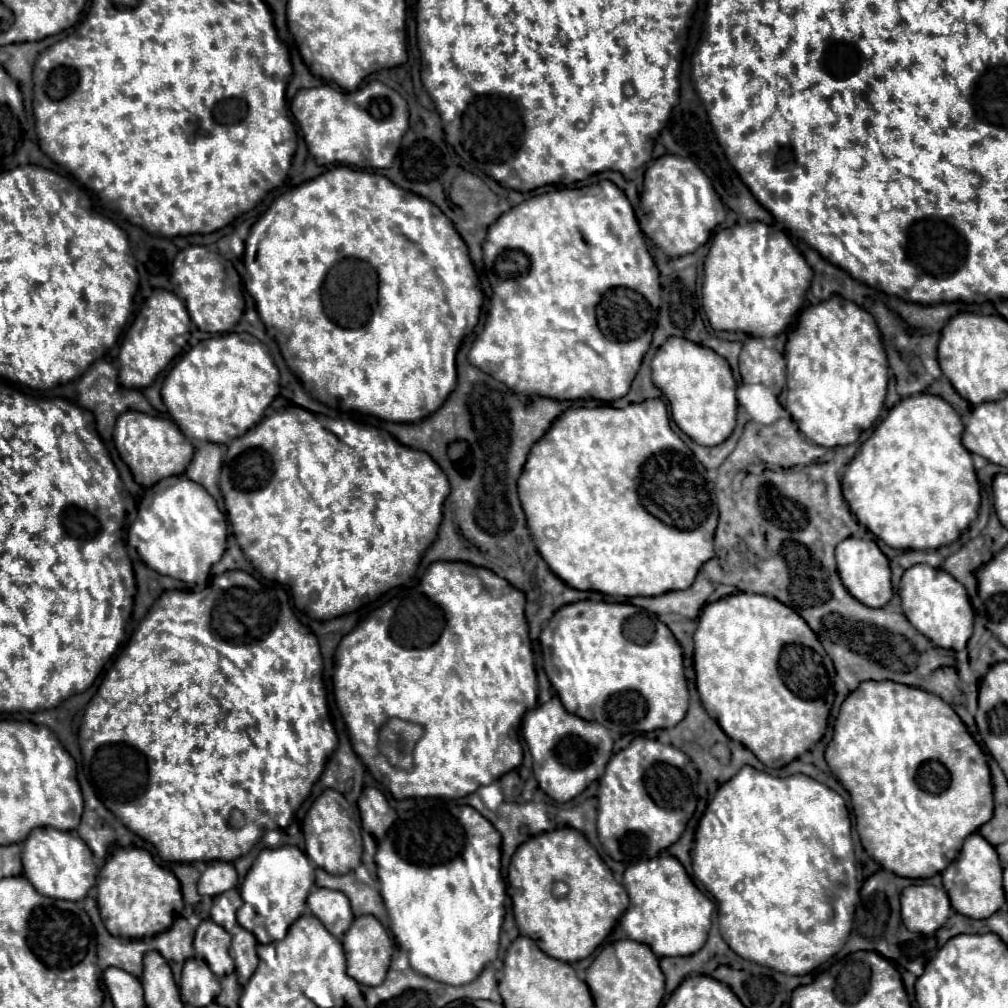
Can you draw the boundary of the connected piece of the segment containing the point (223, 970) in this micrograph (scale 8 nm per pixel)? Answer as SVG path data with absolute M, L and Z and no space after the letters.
M211 919L201 921L201 925L195 931L193 947L195 947L195 953L209 965L209 969L217 977L223 977L235 971L229 945L231 945L231 935L225 929L221 929Z

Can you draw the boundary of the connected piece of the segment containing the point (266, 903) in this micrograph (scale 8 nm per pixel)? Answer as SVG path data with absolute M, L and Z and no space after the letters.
M283 845L277 849L263 849L239 888L243 899L243 905L237 911L239 925L253 933L253 923L261 921L273 941L283 939L289 925L303 915L305 901L313 883L315 867L297 847Z

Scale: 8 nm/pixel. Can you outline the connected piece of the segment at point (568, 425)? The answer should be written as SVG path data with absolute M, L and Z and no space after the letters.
M659 399L631 403L623 409L601 405L595 409L579 407L579 409L565 411L551 425L551 429L531 447L517 487L519 487L521 506L525 511L525 517L527 517L527 527L531 531L531 537L533 537L541 557L545 559L549 569L573 589L581 589L581 591L591 589L591 591L599 591L605 595L619 595L619 597L637 597L637 595L655 597L655 595L663 595L667 591L687 589L693 583L699 567L713 557L713 535L717 529L719 516L717 504L707 493L703 471L695 463L693 453L679 439L679 435L671 431L667 407Z

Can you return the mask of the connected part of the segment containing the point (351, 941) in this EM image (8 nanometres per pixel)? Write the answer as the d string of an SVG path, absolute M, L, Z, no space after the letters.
M363 915L353 921L349 931L343 935L343 949L347 957L347 975L353 977L361 985L381 985L381 981L387 975L389 963L391 963L391 953L393 953L393 943L383 929L383 925L373 917L373 915Z

